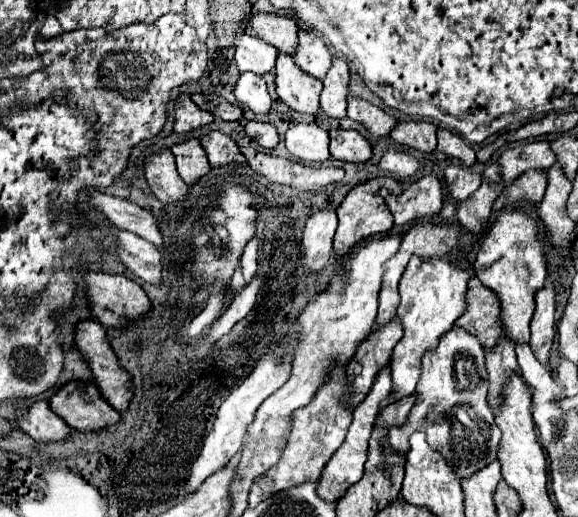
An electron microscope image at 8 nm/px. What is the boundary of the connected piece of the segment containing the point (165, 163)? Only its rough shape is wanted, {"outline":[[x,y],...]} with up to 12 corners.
{"outline":[[169,150],[145,160],[145,176],[163,204],[183,202],[187,184]]}

